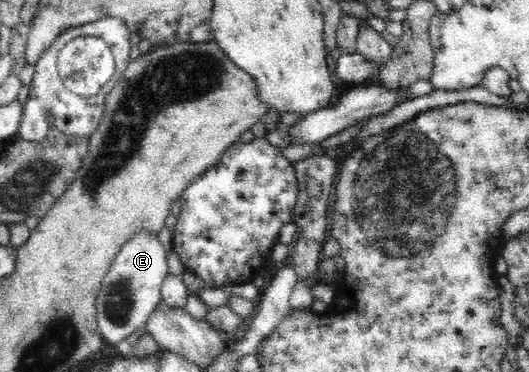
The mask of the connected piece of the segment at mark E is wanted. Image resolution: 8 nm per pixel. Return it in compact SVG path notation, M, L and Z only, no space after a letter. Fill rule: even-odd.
M139 231L118 250L113 264L102 278L96 298L96 319L103 338L117 344L136 330L144 329L146 320L162 300L160 293L168 275L167 250L153 231Z

